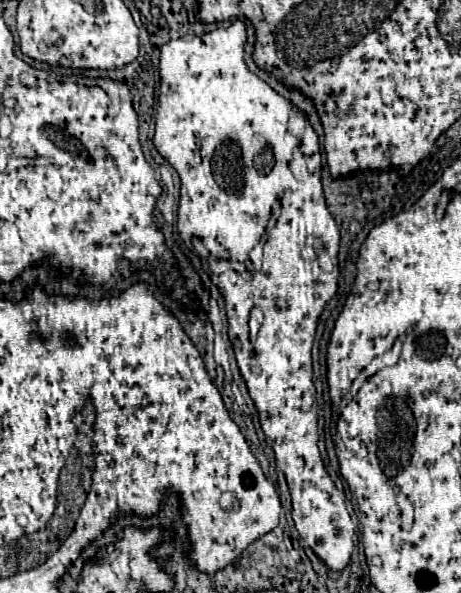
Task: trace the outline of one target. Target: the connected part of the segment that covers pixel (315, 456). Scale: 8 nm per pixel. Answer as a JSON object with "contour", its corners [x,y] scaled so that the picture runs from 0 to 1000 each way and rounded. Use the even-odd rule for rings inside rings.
{"contour":[[[510,35],[501,39],[497,46],[475,46],[458,56],[445,56],[436,62],[414,62],[414,66],[380,66],[380,69],[367,69],[349,79],[349,103],[345,103],[345,120],[349,120],[349,153],[345,153],[345,184],[341,184],[341,197],[336,197],[336,231],[332,231],[332,241],[341,248],[341,255],[380,282],[380,288],[388,292],[393,298],[393,339],[388,339],[388,352],[384,352],[384,383],[388,383],[388,396],[393,403],[410,413],[414,410],[414,400],[436,400],[445,417],[458,423],[458,430],[466,437],[492,437],[492,440],[531,440],[540,437],[540,427],[549,423],[549,417],[566,406],[575,406],[570,413],[570,447],[566,454],[549,464],[544,474],[531,474],[523,460],[505,460],[501,457],[488,457],[479,464],[462,464],[462,477],[475,484],[484,504],[488,504],[488,521],[492,521],[492,541],[497,541],[497,572],[505,578],[505,589],[510,589],[510,602],[514,602],[514,616],[523,622],[523,632],[536,646],[536,656],[540,656],[540,666],[557,686],[557,696],[562,696],[562,710],[566,710],[566,723],[575,730],[575,740],[579,740],[579,750],[592,757],[597,764],[597,777],[601,777],[601,788],[618,798],[623,804],[623,818],[627,818],[627,831],[631,831],[631,841],[636,841],[636,879],[640,879],[640,889],[653,902],[653,909],[666,912],[666,919],[679,926],[679,933],[722,963],[740,963],[753,956],[757,949],[757,939],[766,933],[766,909],[770,909],[770,899],[774,899],[774,889],[766,885],[757,865],[753,865],[753,855],[748,855],[748,835],[727,821],[722,808],[714,804],[714,798],[705,794],[705,784],[696,777],[696,764],[692,764],[692,754],[688,754],[688,744],[692,744],[692,730],[688,730],[688,700],[670,700],[675,686],[679,686],[679,676],[683,676],[683,649],[679,649],[679,616],[675,616],[675,589],[679,589],[679,575],[683,575],[683,555],[688,555],[688,541],[692,541],[692,531],[701,528],[705,514],[714,511],[714,504],[731,494],[731,467],[735,467],[735,447],[731,447],[731,423],[735,423],[735,386],[731,386],[731,376],[718,363],[718,356],[709,352],[709,342],[705,342],[705,332],[701,332],[701,315],[696,315],[696,261],[692,261],[692,245],[688,245],[688,228],[675,214],[662,218],[662,231],[653,238],[644,238],[640,228],[627,224],[623,218],[623,207],[627,207],[627,187],[631,187],[631,174],[610,164],[605,157],[597,157],[570,133],[562,133],[553,123],[544,123],[531,110],[531,99],[527,99],[527,83],[531,83],[531,73],[536,73],[536,52],[531,52],[531,39],[527,35]],[[640,248],[653,248],[653,258],[662,265],[662,278],[666,278],[666,295],[662,298],[644,298],[636,288],[631,288],[631,268],[636,268],[636,255]],[[662,413],[675,413],[679,420],[688,417],[701,417],[722,444],[727,444],[727,454],[722,460],[701,460],[688,447],[688,437],[670,440],[670,437],[657,437],[653,433],[653,420]],[[549,521],[566,521],[570,528],[570,538],[562,541],[562,551],[557,551],[557,562],[544,565],[544,551],[540,551],[540,538],[544,538],[544,524]]]}

